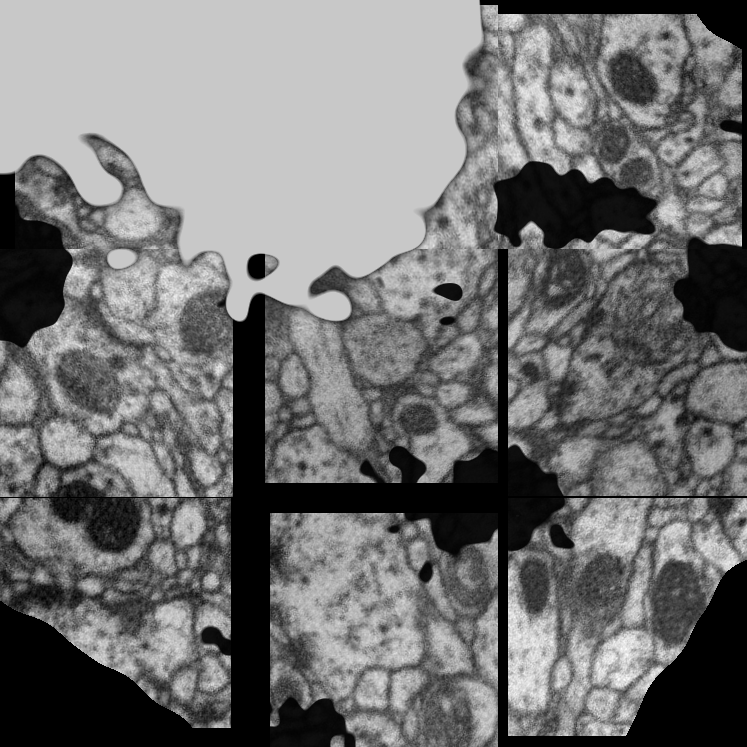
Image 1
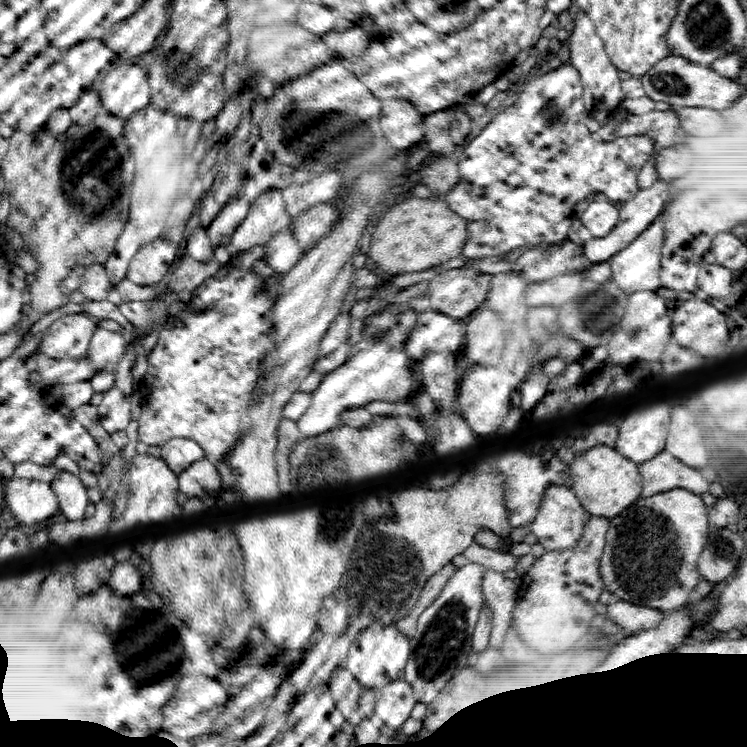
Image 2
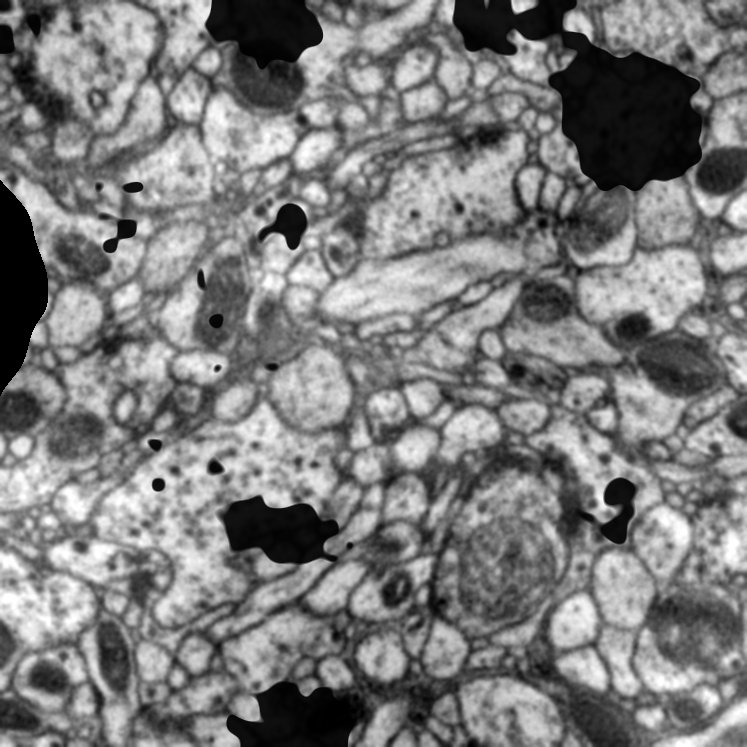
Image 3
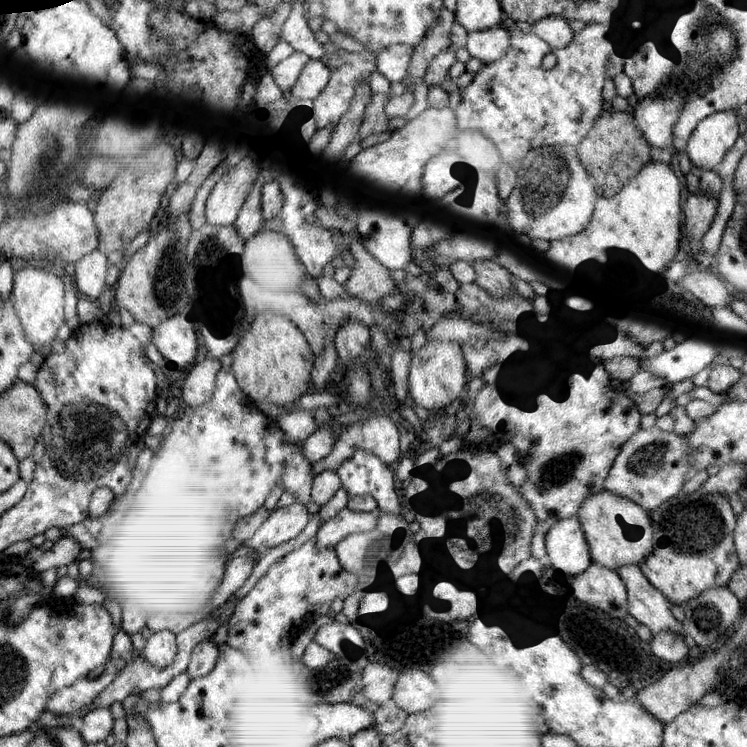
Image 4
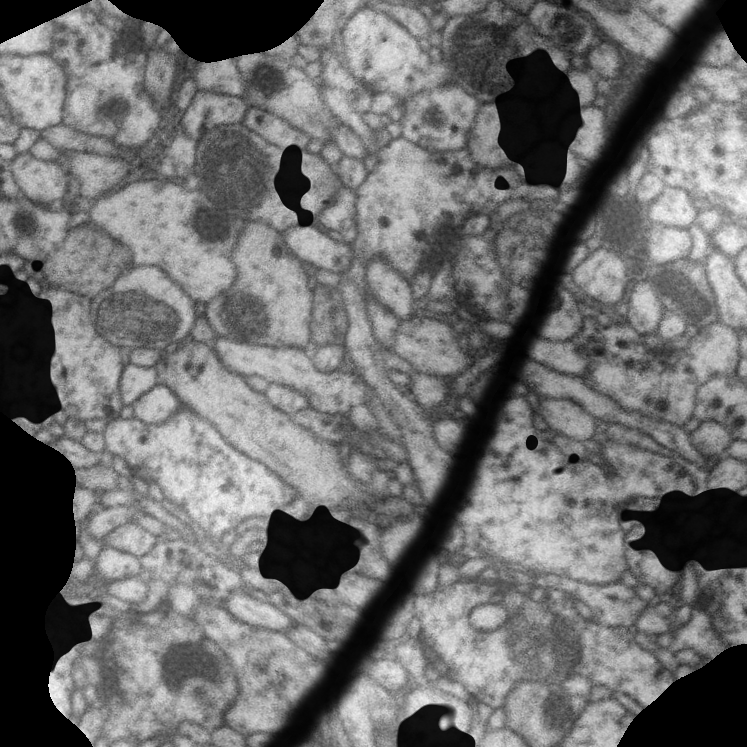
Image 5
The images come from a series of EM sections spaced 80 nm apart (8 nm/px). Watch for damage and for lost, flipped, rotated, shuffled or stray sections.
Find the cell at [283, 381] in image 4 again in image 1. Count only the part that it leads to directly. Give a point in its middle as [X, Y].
[383, 349]

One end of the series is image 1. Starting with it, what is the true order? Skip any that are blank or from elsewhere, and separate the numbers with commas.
1, 2, 3, 5, 4

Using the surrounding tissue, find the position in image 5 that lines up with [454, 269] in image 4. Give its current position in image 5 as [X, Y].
[327, 367]

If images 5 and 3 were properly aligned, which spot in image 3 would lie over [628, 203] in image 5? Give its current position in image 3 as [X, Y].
[426, 715]

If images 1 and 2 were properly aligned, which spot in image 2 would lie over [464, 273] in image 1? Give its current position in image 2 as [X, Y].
[530, 226]

